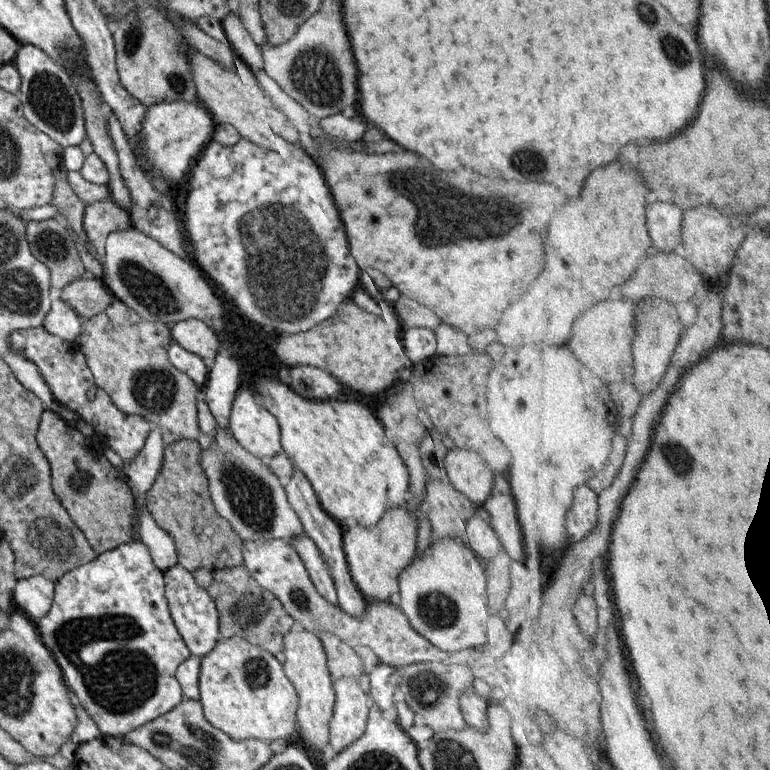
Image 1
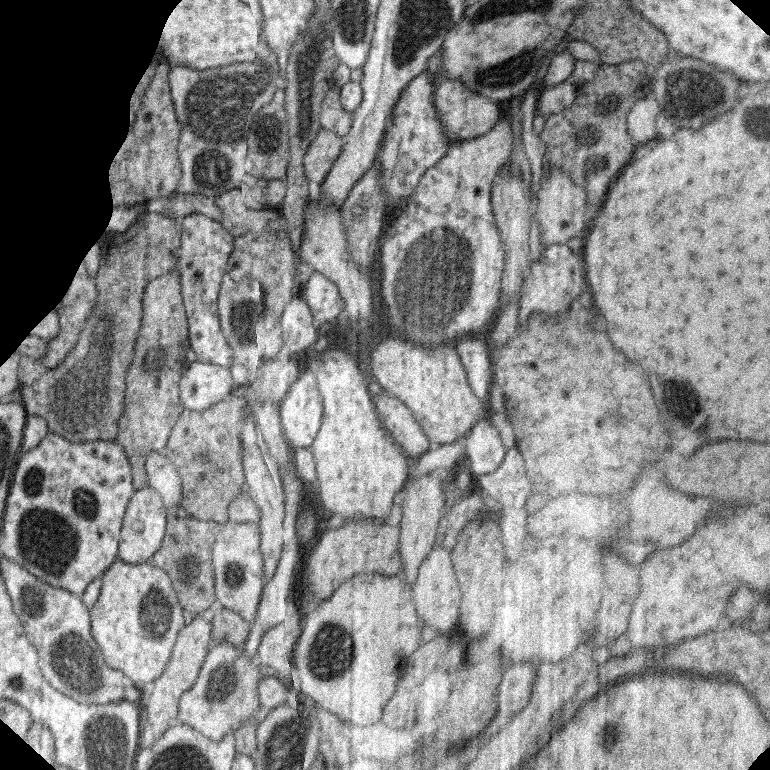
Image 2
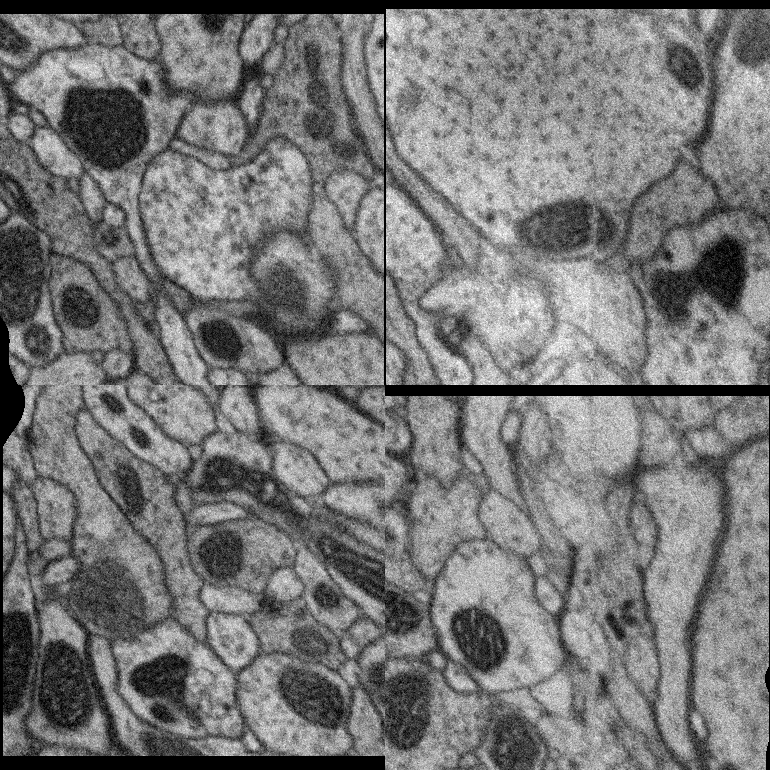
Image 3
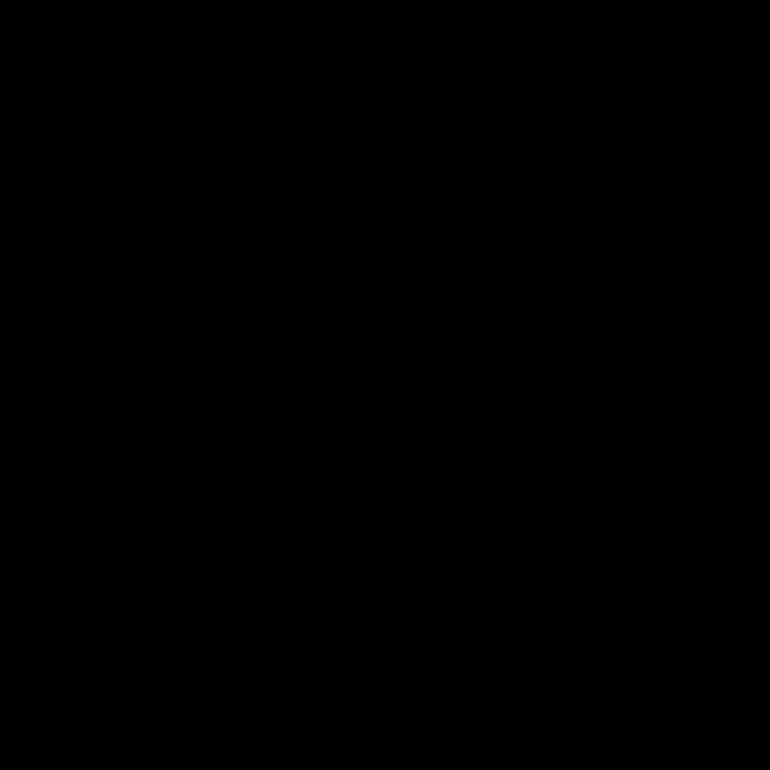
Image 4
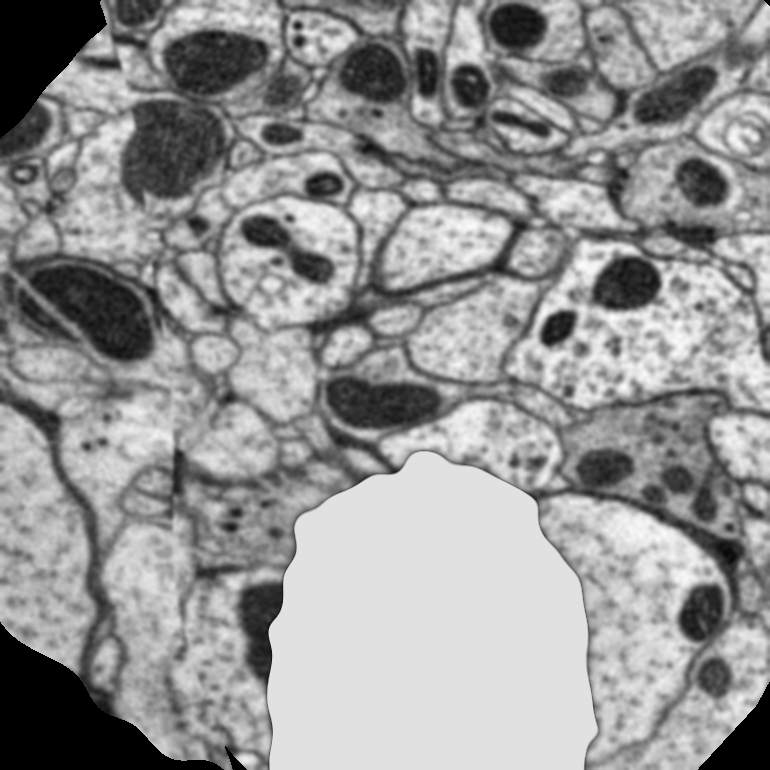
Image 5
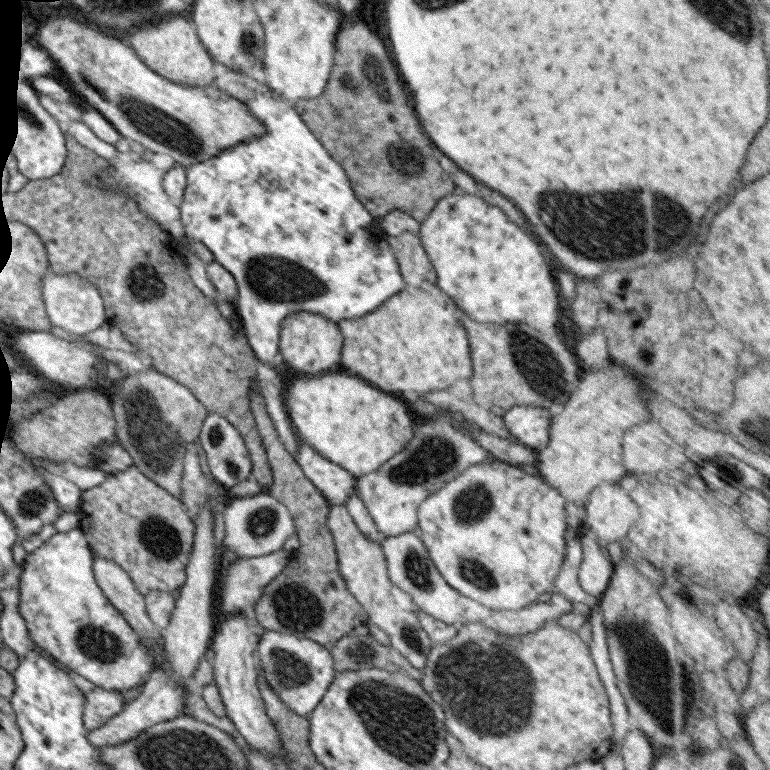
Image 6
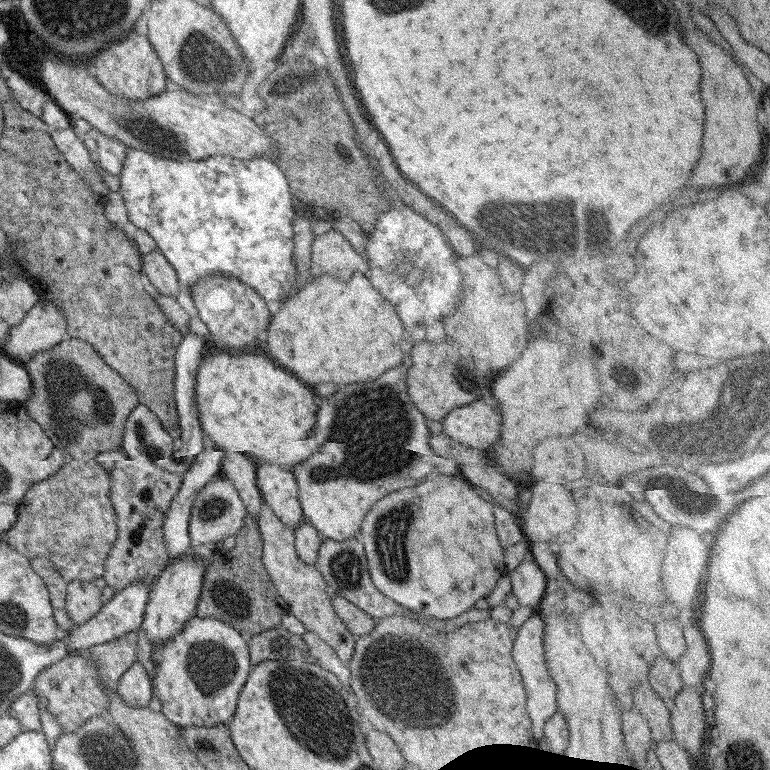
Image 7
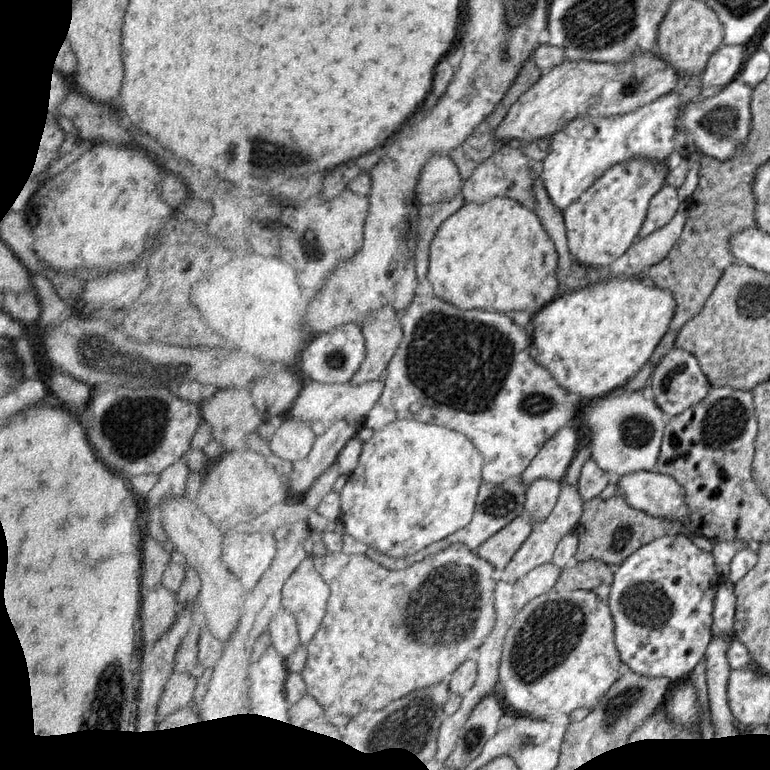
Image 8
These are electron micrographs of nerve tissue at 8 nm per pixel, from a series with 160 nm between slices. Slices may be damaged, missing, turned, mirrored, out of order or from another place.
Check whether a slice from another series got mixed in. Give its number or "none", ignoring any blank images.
none

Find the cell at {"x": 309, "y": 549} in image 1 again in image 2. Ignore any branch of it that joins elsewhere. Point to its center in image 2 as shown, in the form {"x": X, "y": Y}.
{"x": 261, "y": 487}

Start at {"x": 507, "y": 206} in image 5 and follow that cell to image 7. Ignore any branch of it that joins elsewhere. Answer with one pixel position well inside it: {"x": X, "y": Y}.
{"x": 276, "y": 486}

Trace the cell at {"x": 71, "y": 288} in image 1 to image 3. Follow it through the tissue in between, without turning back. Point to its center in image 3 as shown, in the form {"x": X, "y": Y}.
{"x": 73, "y": 375}

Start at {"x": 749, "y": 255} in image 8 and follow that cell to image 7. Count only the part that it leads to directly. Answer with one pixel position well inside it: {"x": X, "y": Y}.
{"x": 45, "y": 328}

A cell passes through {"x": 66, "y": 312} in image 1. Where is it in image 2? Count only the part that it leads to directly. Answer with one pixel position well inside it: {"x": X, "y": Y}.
{"x": 179, "y": 207}

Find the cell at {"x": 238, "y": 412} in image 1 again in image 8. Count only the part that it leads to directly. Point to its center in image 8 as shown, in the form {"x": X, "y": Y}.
{"x": 474, "y": 371}

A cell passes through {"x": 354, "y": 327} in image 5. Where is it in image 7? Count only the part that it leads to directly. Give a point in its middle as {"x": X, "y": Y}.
{"x": 477, "y": 425}

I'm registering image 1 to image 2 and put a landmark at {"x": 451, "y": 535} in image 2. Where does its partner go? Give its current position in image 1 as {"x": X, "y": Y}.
{"x": 433, "y": 416}

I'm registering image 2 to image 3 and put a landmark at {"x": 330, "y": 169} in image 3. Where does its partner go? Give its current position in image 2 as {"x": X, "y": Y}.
{"x": 545, "y": 202}

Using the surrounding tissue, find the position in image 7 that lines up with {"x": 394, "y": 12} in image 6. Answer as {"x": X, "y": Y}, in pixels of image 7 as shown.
{"x": 337, "y": 9}

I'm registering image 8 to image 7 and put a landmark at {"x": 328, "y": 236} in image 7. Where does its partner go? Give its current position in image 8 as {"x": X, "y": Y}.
{"x": 495, "y": 170}

